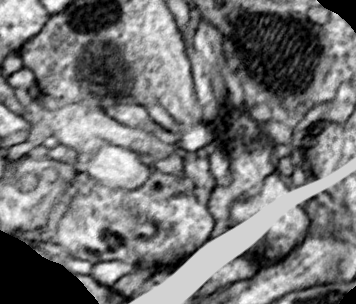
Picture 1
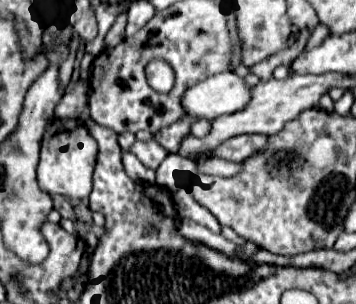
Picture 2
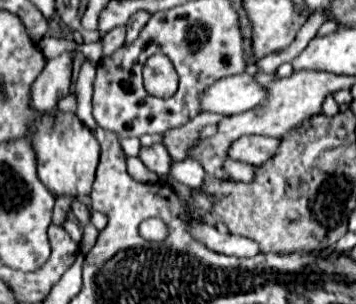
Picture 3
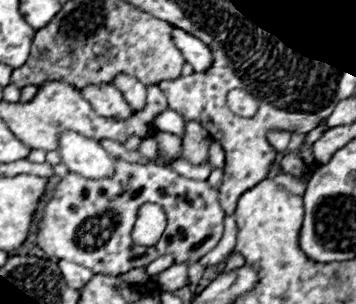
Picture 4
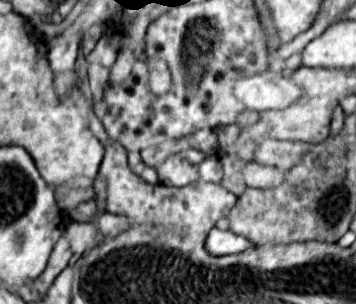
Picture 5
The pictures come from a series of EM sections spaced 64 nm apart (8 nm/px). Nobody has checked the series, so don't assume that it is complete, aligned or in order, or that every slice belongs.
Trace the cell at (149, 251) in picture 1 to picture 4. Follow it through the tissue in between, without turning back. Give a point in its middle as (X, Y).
(88, 221)

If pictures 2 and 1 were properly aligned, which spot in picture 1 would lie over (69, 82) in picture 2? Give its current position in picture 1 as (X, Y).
(220, 288)

